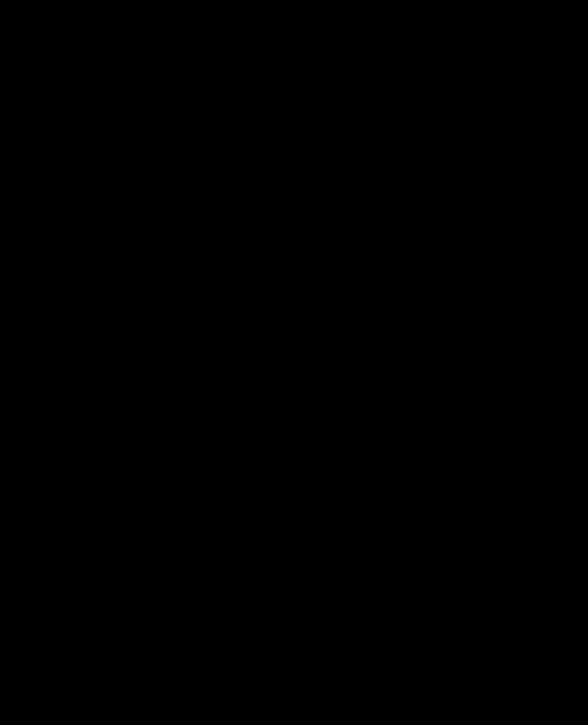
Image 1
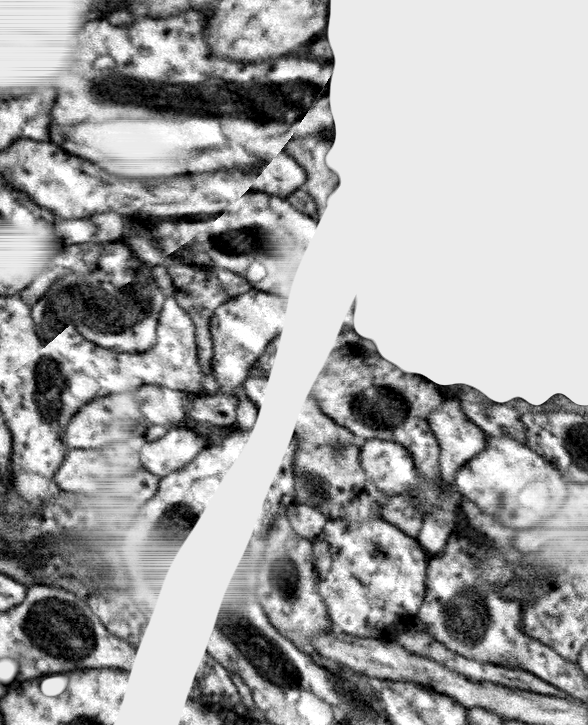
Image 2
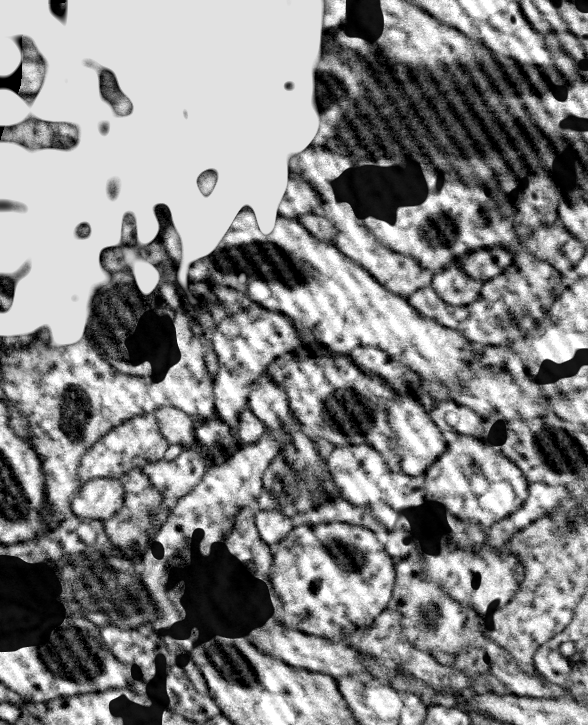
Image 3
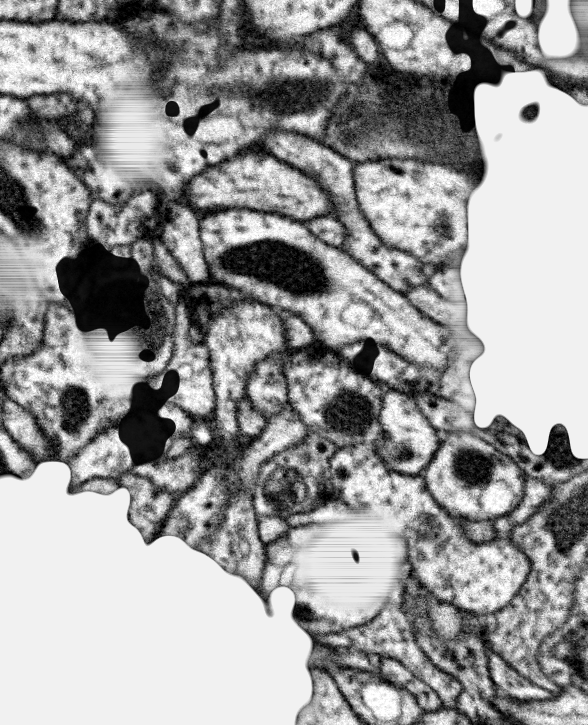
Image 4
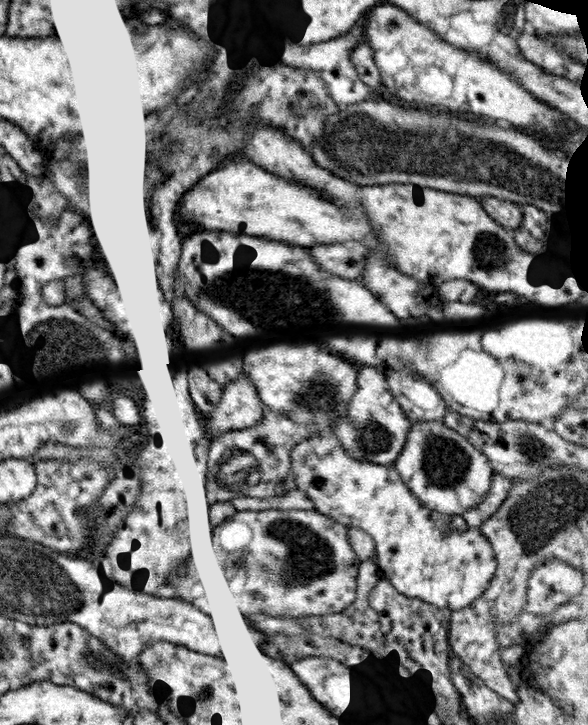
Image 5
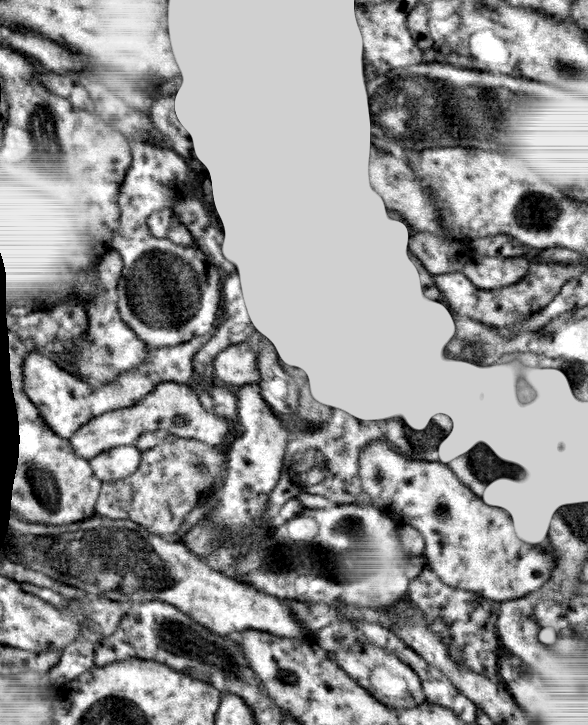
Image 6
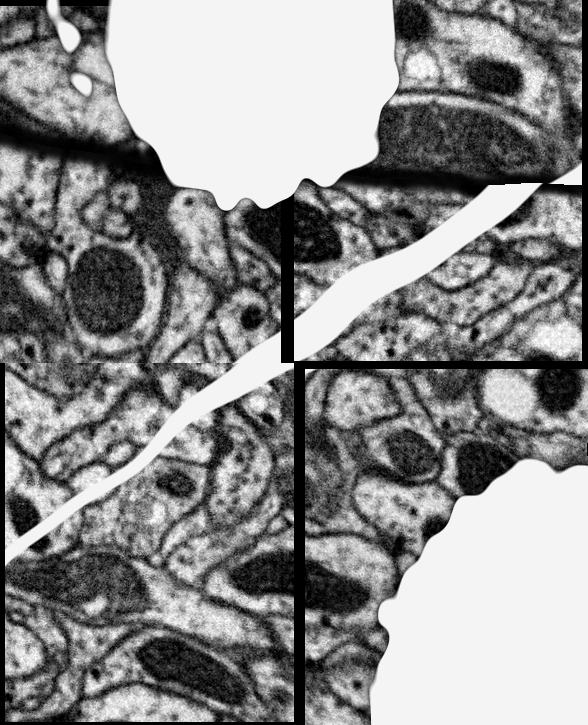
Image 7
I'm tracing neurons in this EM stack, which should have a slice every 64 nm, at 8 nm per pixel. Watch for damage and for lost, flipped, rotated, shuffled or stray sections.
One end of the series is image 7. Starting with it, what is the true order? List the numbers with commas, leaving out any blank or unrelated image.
7, 6, 5, 4, 3, 2

